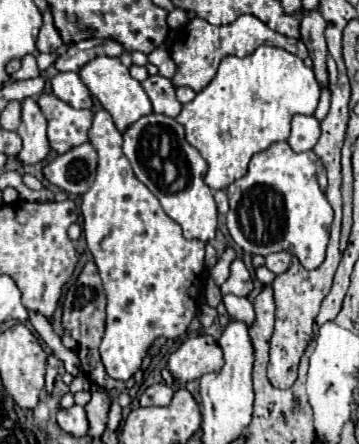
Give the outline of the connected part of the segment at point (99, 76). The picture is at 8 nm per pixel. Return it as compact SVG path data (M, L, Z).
M96 56L90 62L86 62L80 68L80 80L86 84L90 94L100 100L104 110L110 112L114 118L114 124L120 132L124 132L132 122L136 122L140 116L146 116L152 112L152 104L144 88L140 86L138 80L134 80L128 72L128 68L120 62L120 58L110 58L110 56Z

